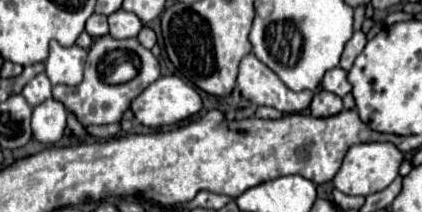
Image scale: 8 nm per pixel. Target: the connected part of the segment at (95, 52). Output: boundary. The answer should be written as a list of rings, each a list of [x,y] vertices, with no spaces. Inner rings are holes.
[[[102,35],[98,37],[92,47],[90,47],[90,53],[88,53],[88,63],[86,63],[86,69],[84,69],[84,81],[76,87],[68,87],[68,85],[56,85],[52,89],[52,95],[56,101],[64,103],[64,107],[72,113],[76,113],[78,121],[82,125],[106,125],[106,123],[118,123],[122,119],[122,115],[126,113],[126,109],[130,107],[130,99],[134,99],[136,95],[140,95],[154,79],[160,77],[160,63],[158,59],[152,55],[150,49],[142,47],[138,43],[138,39],[114,39],[110,35]],[[116,49],[132,49],[132,53],[140,53],[140,71],[138,75],[128,81],[128,83],[122,83],[122,85],[108,85],[100,79],[100,73],[98,73],[98,63],[102,61],[102,57],[110,51],[116,51]]]

